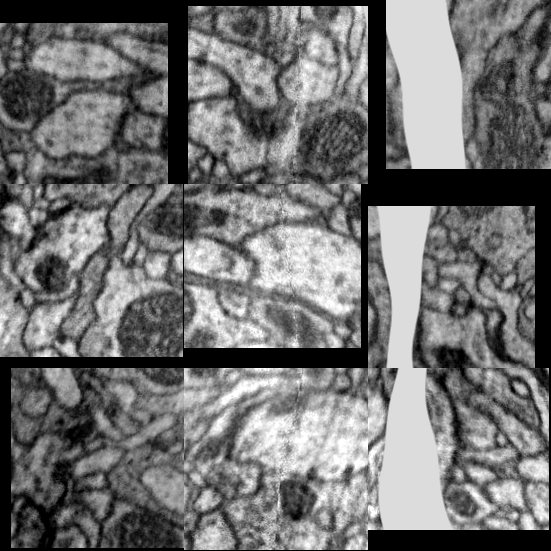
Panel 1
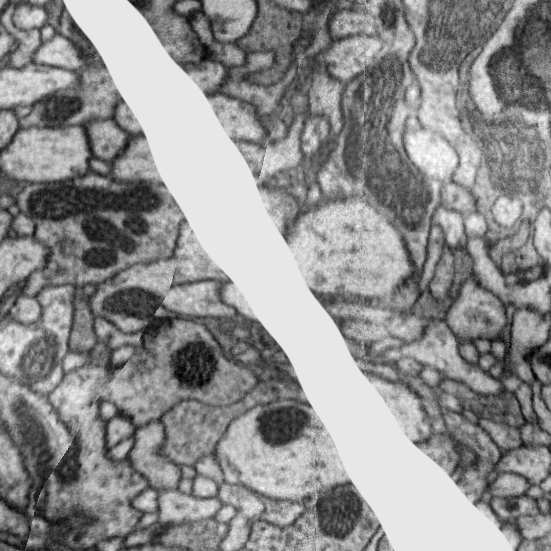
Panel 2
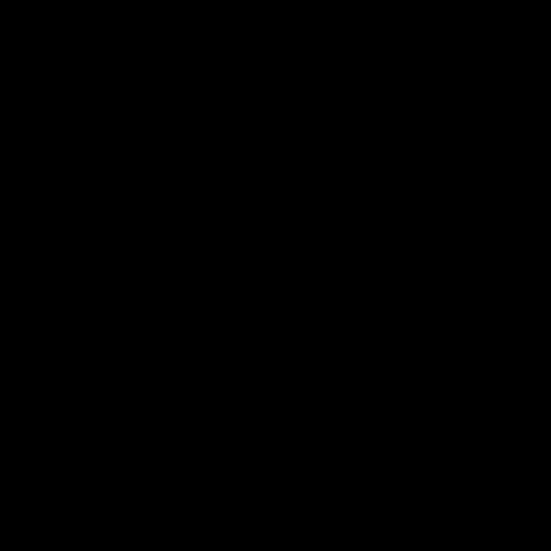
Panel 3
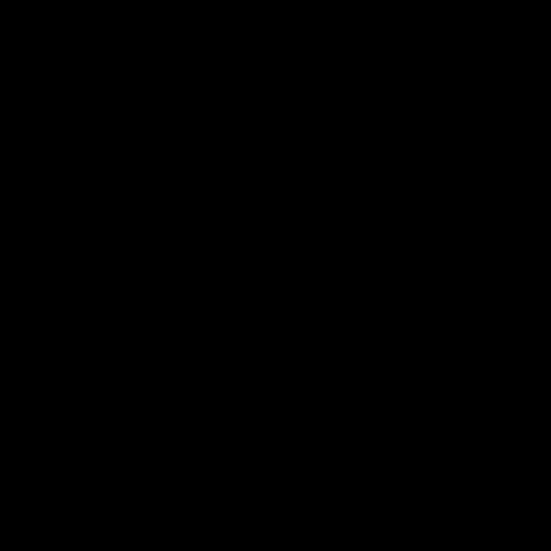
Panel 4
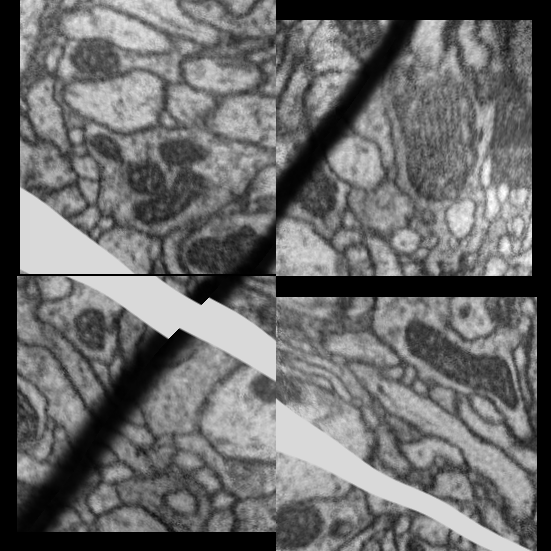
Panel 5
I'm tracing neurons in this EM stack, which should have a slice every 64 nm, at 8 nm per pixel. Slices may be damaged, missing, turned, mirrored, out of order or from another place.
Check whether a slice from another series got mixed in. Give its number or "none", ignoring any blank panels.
none

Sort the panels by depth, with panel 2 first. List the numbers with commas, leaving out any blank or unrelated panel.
2, 5, 1

